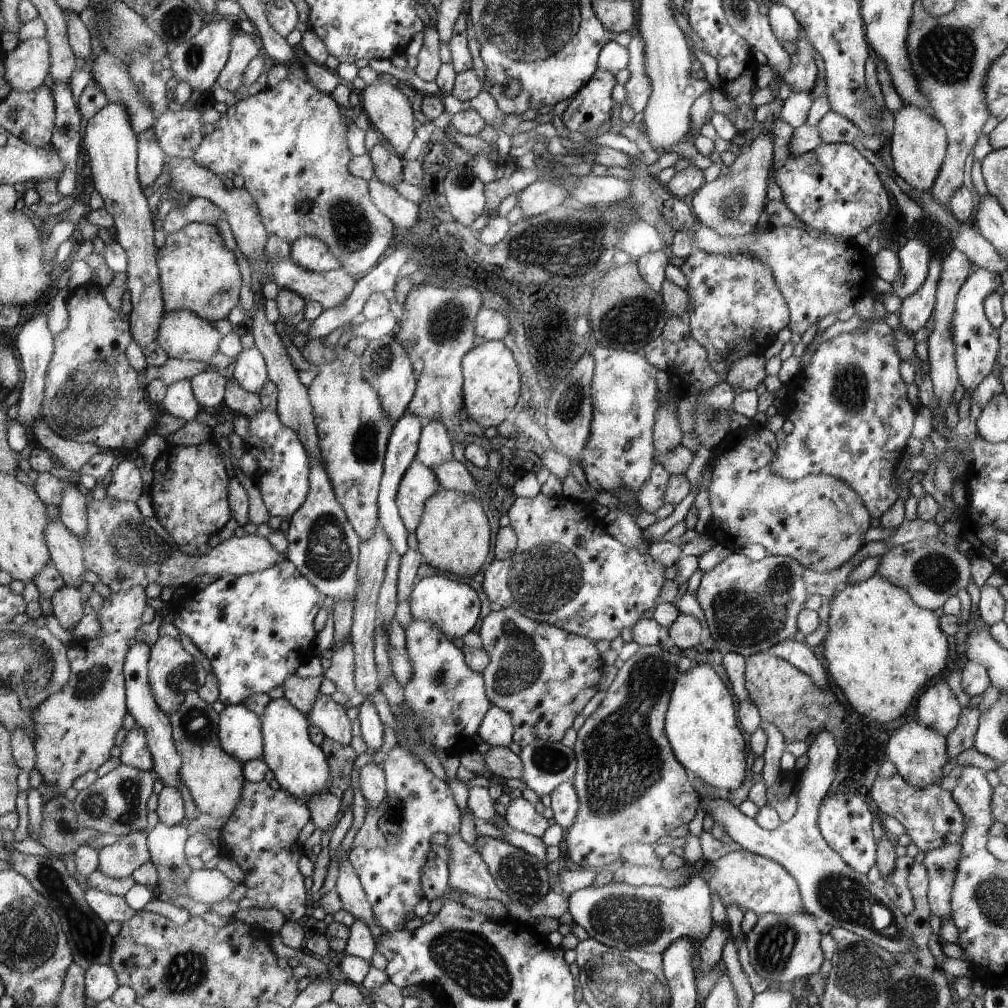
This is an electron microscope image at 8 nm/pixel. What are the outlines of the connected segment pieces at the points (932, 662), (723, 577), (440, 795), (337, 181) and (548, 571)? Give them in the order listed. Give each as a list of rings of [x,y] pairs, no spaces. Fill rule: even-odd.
[[[877,573],[862,582],[847,581],[831,598],[830,630],[823,642],[828,676],[860,716],[883,723],[900,719],[926,686],[940,677],[948,666],[950,644],[941,630],[939,618],[934,611],[916,606],[904,588],[895,586]]]
[[[733,552],[708,572],[704,570],[702,583],[695,594],[704,612],[705,622],[708,623],[710,641],[715,644],[716,650],[724,655],[732,652],[747,657],[767,652],[774,644],[786,638],[793,639],[798,632],[796,616],[800,610],[805,609],[806,598],[809,596],[802,579],[803,572],[803,567],[789,557],[768,554],[766,558],[754,562],[740,552]]]
[[[394,746],[381,766],[384,768],[388,792],[400,801],[396,818],[402,833],[398,835],[396,844],[386,842],[383,847],[369,850],[358,846],[348,854],[348,860],[360,878],[366,898],[372,904],[376,922],[384,931],[398,931],[405,928],[409,920],[407,914],[422,900],[420,874],[424,874],[422,864],[429,864],[426,862],[428,840],[436,832],[442,832],[443,837],[456,834],[460,830],[460,810],[446,781],[436,778],[423,762],[405,747]]]
[[[297,60],[292,62],[287,67],[289,68],[288,76],[278,82],[274,88],[266,86],[255,96],[250,96],[246,100],[242,100],[234,106],[230,106],[225,114],[222,114],[220,120],[216,122],[212,134],[204,136],[201,146],[198,146],[197,153],[194,154],[193,160],[203,168],[210,170],[213,174],[221,175],[227,172],[233,172],[235,176],[242,176],[244,178],[244,187],[258,202],[258,211],[261,212],[262,219],[265,220],[265,228],[268,234],[280,236],[282,240],[288,240],[292,243],[298,241],[298,238],[312,236],[312,238],[320,238],[322,242],[326,242],[330,246],[333,254],[341,260],[342,269],[350,270],[350,274],[354,279],[360,280],[364,274],[369,274],[374,264],[380,263],[380,258],[384,256],[384,252],[388,252],[388,246],[392,244],[394,238],[394,224],[390,226],[390,219],[384,215],[380,208],[372,200],[371,188],[369,182],[354,176],[349,171],[349,166],[352,163],[354,156],[352,149],[349,147],[349,122],[346,122],[342,110],[338,108],[339,104],[335,102],[332,95],[319,92],[306,78],[307,73],[304,70],[304,61]],[[310,200],[310,212],[300,214],[298,212],[298,202]]]
[[[538,494],[538,496],[534,496],[534,498],[516,497],[514,504],[510,506],[506,514],[508,514],[508,518],[510,518],[509,526],[516,532],[516,536],[518,536],[518,546],[515,554],[512,554],[512,558],[506,560],[495,559],[484,572],[482,587],[490,602],[499,604],[503,608],[509,607],[513,610],[520,611],[521,614],[524,614],[527,618],[534,619],[537,622],[549,623],[550,626],[560,627],[561,630],[581,635],[582,637],[592,639],[594,642],[599,642],[600,640],[614,641],[614,638],[621,636],[624,628],[632,628],[632,626],[640,620],[644,612],[658,605],[658,594],[662,592],[662,586],[664,586],[666,580],[664,576],[666,566],[658,564],[658,562],[650,556],[650,552],[648,552],[649,548],[642,550],[642,548],[638,548],[638,546],[626,546],[626,544],[622,544],[620,539],[616,539],[613,535],[610,535],[607,528],[602,528],[600,522],[594,520],[594,516],[592,516],[592,503],[566,498],[563,495],[548,498],[548,496]]]

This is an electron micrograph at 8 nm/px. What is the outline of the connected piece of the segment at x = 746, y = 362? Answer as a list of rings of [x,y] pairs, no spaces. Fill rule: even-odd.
[[[750,354],[734,362],[734,366],[724,375],[724,381],[732,386],[738,396],[742,392],[755,391],[766,376],[762,354]]]

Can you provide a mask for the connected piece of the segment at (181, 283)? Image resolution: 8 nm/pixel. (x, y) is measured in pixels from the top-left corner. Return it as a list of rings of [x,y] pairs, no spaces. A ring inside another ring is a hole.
[[[192,222],[178,232],[168,235],[164,246],[157,250],[157,266],[165,312],[190,310],[194,314],[200,315],[201,319],[214,322],[229,317],[238,305],[238,292],[240,292],[242,276],[240,276],[234,252],[226,248],[221,230],[214,223]]]

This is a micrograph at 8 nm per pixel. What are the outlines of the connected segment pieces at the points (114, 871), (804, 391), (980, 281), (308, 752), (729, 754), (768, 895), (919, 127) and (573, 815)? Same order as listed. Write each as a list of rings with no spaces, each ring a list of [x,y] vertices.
[[[149,831],[130,832],[120,836],[116,844],[110,844],[99,850],[97,870],[111,878],[131,877],[132,872],[152,856],[149,848]]]
[[[869,321],[866,324],[868,330],[855,329],[851,333],[838,334],[838,336],[834,336],[832,340],[822,342],[814,352],[809,366],[803,368],[801,374],[796,376],[793,382],[786,386],[787,395],[782,402],[782,406],[784,407],[786,418],[792,422],[792,426],[795,429],[792,430],[790,435],[784,438],[784,442],[777,448],[774,454],[774,460],[772,460],[772,472],[774,472],[774,474],[780,474],[782,478],[786,478],[787,480],[797,480],[818,474],[832,476],[848,484],[848,486],[858,494],[858,497],[868,510],[871,518],[880,519],[899,499],[897,489],[894,487],[891,480],[895,476],[897,464],[906,453],[907,441],[909,437],[912,436],[914,422],[917,418],[918,406],[912,405],[907,397],[909,385],[904,382],[900,374],[900,364],[903,363],[903,361],[898,355],[898,350],[896,350],[896,340],[894,340],[894,336],[892,336],[892,328],[884,321]]]
[[[978,267],[968,276],[962,284],[956,300],[954,310],[954,343],[956,347],[957,370],[959,384],[962,384],[964,391],[972,397],[978,384],[991,374],[998,366],[997,355],[999,352],[998,329],[986,319],[984,313],[984,302],[992,292],[1002,293],[1001,276]]]
[[[286,698],[271,700],[261,716],[261,731],[264,733],[262,760],[274,774],[274,784],[307,804],[312,796],[326,792],[333,783],[328,758],[321,746],[313,742],[309,728],[310,722],[305,712],[298,710]]]
[[[694,663],[686,672],[676,672],[664,732],[674,757],[690,774],[723,794],[742,786],[749,753],[738,728],[734,698],[713,666]]]
[[[748,850],[729,853],[715,862],[704,861],[697,867],[696,874],[708,884],[711,894],[719,896],[724,906],[740,904],[745,912],[750,910],[758,917],[768,913],[790,915],[805,911],[798,884],[788,870]]]
[[[902,104],[898,112],[892,114],[894,125],[890,136],[890,154],[896,176],[916,190],[931,190],[940,168],[944,163],[947,150],[946,128],[926,110]]]
[[[573,780],[562,782],[551,794],[554,820],[562,828],[570,829],[576,824],[580,812],[580,798],[574,790]]]

